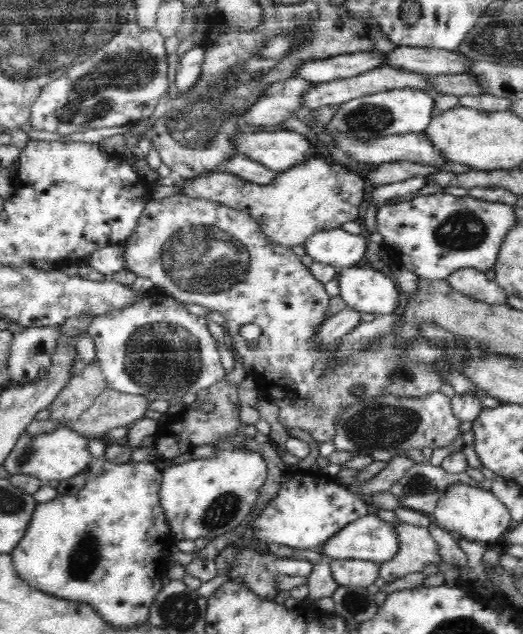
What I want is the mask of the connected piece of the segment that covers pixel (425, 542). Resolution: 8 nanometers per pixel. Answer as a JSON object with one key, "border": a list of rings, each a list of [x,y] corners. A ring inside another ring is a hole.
{"border":[[[392,523],[398,532],[399,549],[390,560],[379,563],[380,578],[392,583],[407,574],[422,572],[428,564],[437,564],[440,560],[438,543],[431,532],[424,527]]]}

